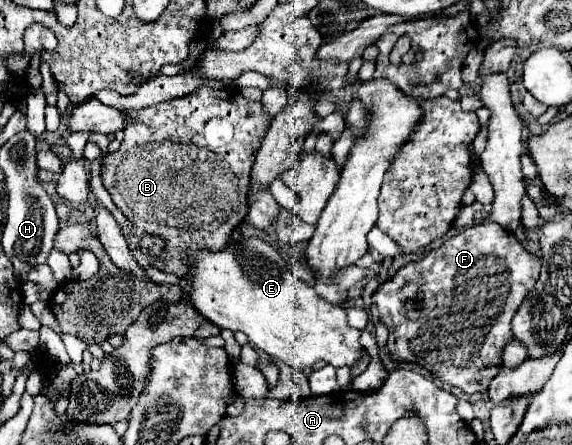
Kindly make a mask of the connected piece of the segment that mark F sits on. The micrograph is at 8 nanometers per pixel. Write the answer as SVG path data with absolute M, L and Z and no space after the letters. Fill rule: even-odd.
M483 222L483 224L469 226L469 228L465 228L465 232L459 232L457 236L445 240L437 250L429 250L421 260L409 262L391 280L387 280L385 284L381 284L379 290L373 296L373 300L377 304L377 310L379 310L379 320L389 328L387 346L389 346L389 352L391 352L393 360L401 360L401 362L405 360L405 362L419 364L419 366L427 368L439 380L449 382L449 384L461 388L467 394L475 394L475 392L485 394L485 390L489 388L489 382L497 376L497 370L503 364L503 348L513 340L513 332L511 332L513 314L517 312L517 306L521 306L521 302L529 294L529 290L533 290L533 286L535 286L537 278L539 278L539 268L541 268L541 258L525 252L525 248L521 246L521 242L515 238L513 232L507 232L501 226L493 224L493 222Z

